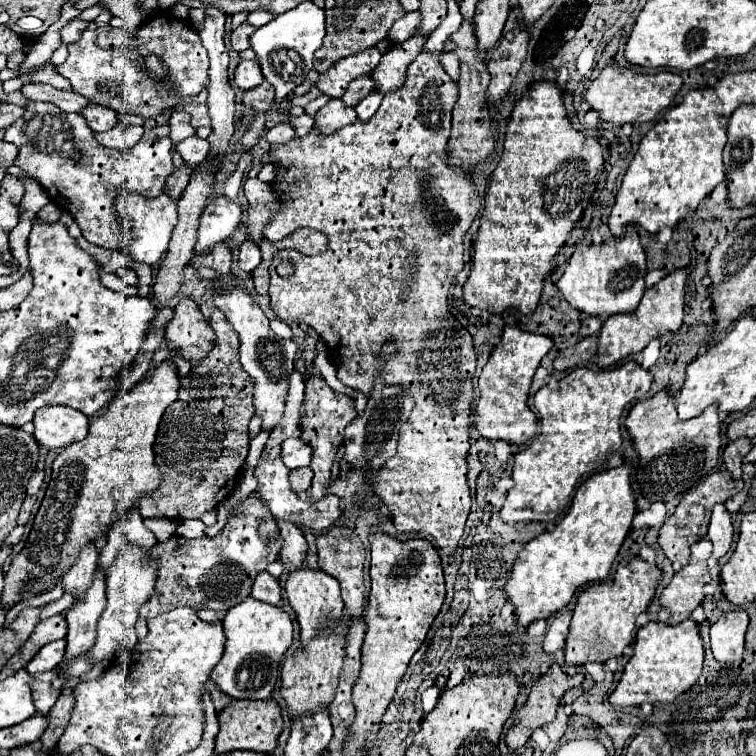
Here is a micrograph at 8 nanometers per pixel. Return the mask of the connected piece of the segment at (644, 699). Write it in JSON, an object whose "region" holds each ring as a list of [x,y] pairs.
{"region":[[[686,619],[678,625],[648,623],[638,629],[634,655],[626,663],[622,679],[610,695],[610,703],[614,707],[630,707],[642,703],[672,703],[680,693],[688,691],[698,681],[702,673],[702,661],[702,637],[698,633],[698,625],[692,619]]]}

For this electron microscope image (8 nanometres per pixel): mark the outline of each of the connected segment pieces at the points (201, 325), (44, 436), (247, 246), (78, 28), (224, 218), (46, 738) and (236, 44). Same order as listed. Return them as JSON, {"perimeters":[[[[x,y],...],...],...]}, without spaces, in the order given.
{"perimeters":[[[[184,297],[174,309],[172,321],[164,327],[164,337],[194,365],[212,349],[214,333],[198,309],[198,303]]],[[[54,405],[36,411],[34,427],[34,437],[42,447],[60,449],[82,441],[88,433],[90,419],[80,411],[72,411],[64,405]]],[[[246,239],[240,243],[240,259],[238,259],[240,269],[252,273],[260,265],[260,249],[254,241]]],[[[80,19],[70,21],[68,25],[64,25],[64,27],[60,29],[60,39],[62,39],[62,43],[66,43],[66,45],[76,43],[86,27],[88,27],[88,21],[80,21]]],[[[222,195],[212,199],[200,218],[194,255],[204,255],[216,241],[228,239],[230,233],[238,227],[240,217],[242,209],[238,207],[238,203]]],[[[64,689],[62,695],[58,697],[56,705],[54,705],[54,707],[50,709],[50,713],[46,715],[46,717],[48,717],[48,727],[46,727],[46,731],[42,733],[42,737],[40,737],[42,749],[44,749],[46,753],[50,753],[50,751],[58,745],[62,733],[66,731],[68,721],[70,721],[72,707],[74,707],[72,689]]],[[[244,21],[240,27],[236,27],[234,31],[232,31],[232,35],[230,35],[230,43],[232,43],[232,49],[234,51],[244,51],[244,49],[248,49],[250,47],[250,43],[248,43],[248,39],[250,39],[250,35],[252,35],[252,31],[254,31],[256,27],[254,25],[250,25],[248,21]]]]}

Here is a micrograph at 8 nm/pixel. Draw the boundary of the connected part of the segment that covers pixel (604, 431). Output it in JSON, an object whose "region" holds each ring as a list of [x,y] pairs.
{"region":[[[628,361],[616,369],[598,373],[580,367],[568,373],[556,389],[542,387],[534,397],[534,407],[540,413],[540,435],[516,455],[512,469],[514,487],[508,491],[500,511],[502,521],[554,521],[566,509],[578,481],[592,473],[596,463],[618,451],[622,445],[620,417],[628,405],[640,401],[650,391],[650,385],[650,371]]]}

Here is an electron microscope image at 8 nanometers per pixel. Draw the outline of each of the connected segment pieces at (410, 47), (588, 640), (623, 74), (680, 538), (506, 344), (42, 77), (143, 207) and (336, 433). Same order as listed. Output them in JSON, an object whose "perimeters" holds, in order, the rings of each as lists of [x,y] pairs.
{"perimeters":[[[[416,33],[404,43],[392,45],[380,59],[378,67],[372,71],[372,79],[376,81],[376,89],[382,93],[396,91],[406,77],[408,65],[418,57],[418,53],[424,47],[424,41],[428,39],[428,33]]],[[[638,557],[624,559],[614,579],[588,585],[576,601],[572,627],[566,639],[566,665],[584,665],[590,661],[608,661],[612,657],[620,657],[624,647],[634,641],[636,617],[648,609],[652,599],[656,597],[656,587],[662,573],[656,565],[646,563]]],[[[612,63],[602,69],[598,79],[592,81],[584,99],[590,103],[594,111],[600,113],[600,119],[610,121],[614,125],[646,123],[658,119],[658,115],[672,103],[680,87],[682,87],[682,77],[676,73],[660,71],[656,75],[640,75],[628,67],[620,67]]],[[[714,471],[710,473],[698,487],[690,489],[682,501],[678,503],[676,511],[666,519],[666,523],[660,527],[660,535],[658,535],[658,545],[660,549],[666,553],[666,557],[670,561],[680,563],[682,567],[688,563],[690,557],[690,545],[700,541],[702,537],[706,537],[708,531],[708,523],[710,523],[710,513],[712,507],[716,503],[726,503],[732,495],[736,495],[738,491],[742,491],[742,479],[736,481],[730,477],[728,471]]],[[[516,325],[504,327],[500,343],[494,347],[488,363],[484,365],[478,377],[480,399],[474,407],[474,427],[480,437],[488,441],[506,441],[514,445],[522,445],[536,435],[538,419],[528,407],[528,391],[532,377],[540,365],[540,359],[552,349],[552,339],[538,333],[526,333]]],[[[44,65],[42,69],[34,71],[32,81],[36,81],[36,83],[52,83],[56,89],[62,89],[62,79],[58,77],[54,65]]],[[[122,193],[122,195],[118,195],[116,209],[120,211],[122,217],[128,217],[128,221],[132,223],[132,241],[128,247],[130,257],[134,261],[140,261],[146,265],[156,265],[160,261],[160,257],[164,255],[168,241],[172,237],[172,229],[176,225],[176,201],[172,201],[166,193],[162,193],[160,197],[154,197],[154,199],[144,199],[140,195]]],[[[316,367],[310,369],[308,379],[304,381],[306,389],[304,389],[304,403],[302,403],[302,417],[300,417],[300,429],[302,435],[300,439],[306,441],[312,447],[312,463],[310,469],[314,471],[314,479],[312,479],[312,487],[310,493],[312,497],[318,501],[326,495],[326,489],[330,485],[330,471],[336,459],[336,453],[342,445],[342,437],[344,437],[344,429],[352,423],[352,419],[356,417],[356,409],[354,409],[354,399],[348,395],[338,395],[330,389],[330,385],[322,379],[320,371]]]]}

